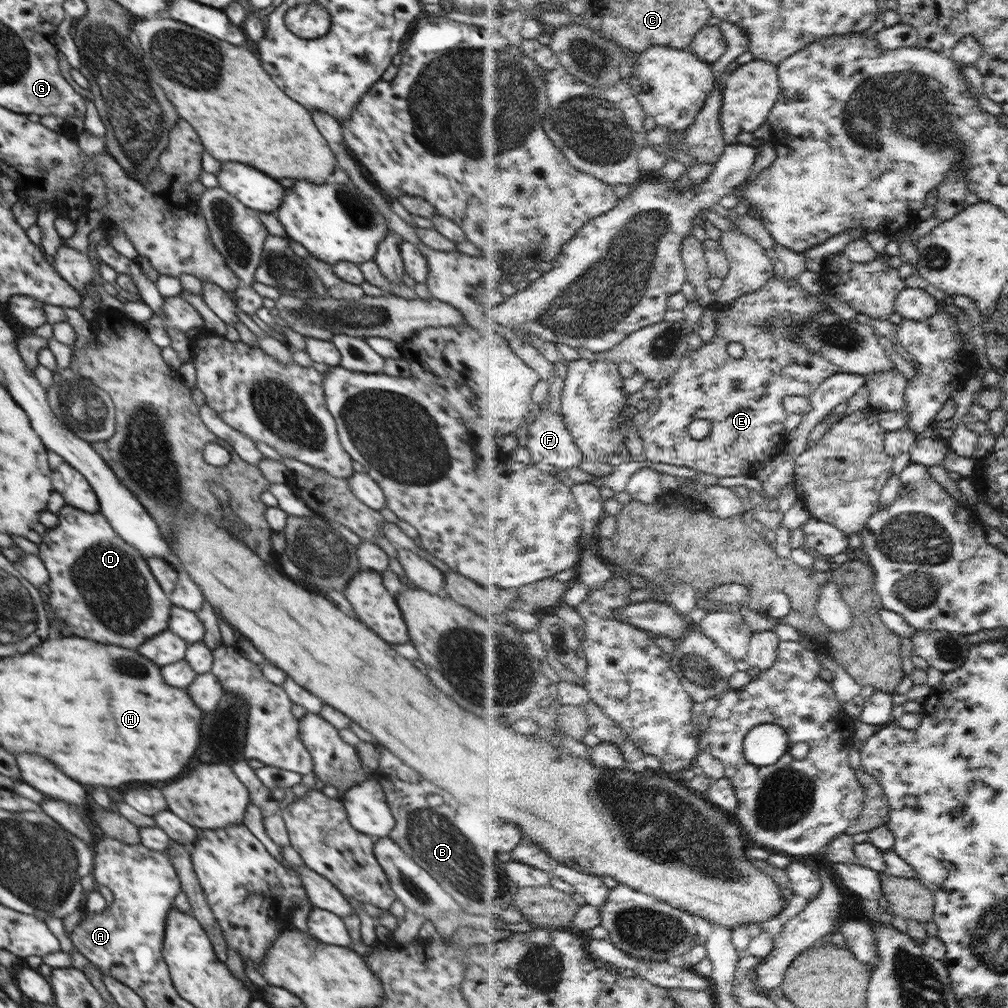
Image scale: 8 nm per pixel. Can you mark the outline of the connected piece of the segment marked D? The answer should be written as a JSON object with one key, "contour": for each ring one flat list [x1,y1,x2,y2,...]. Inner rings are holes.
{"contour":[[65,505,59,514,58,526,44,530,46,536,38,544,38,556,50,576,45,587,49,595,46,605,50,622,66,624,68,632,62,632,64,636,84,636,100,644,116,644,134,650,146,640,166,631,173,605,154,579,145,558,114,532,102,513,84,512]]}

